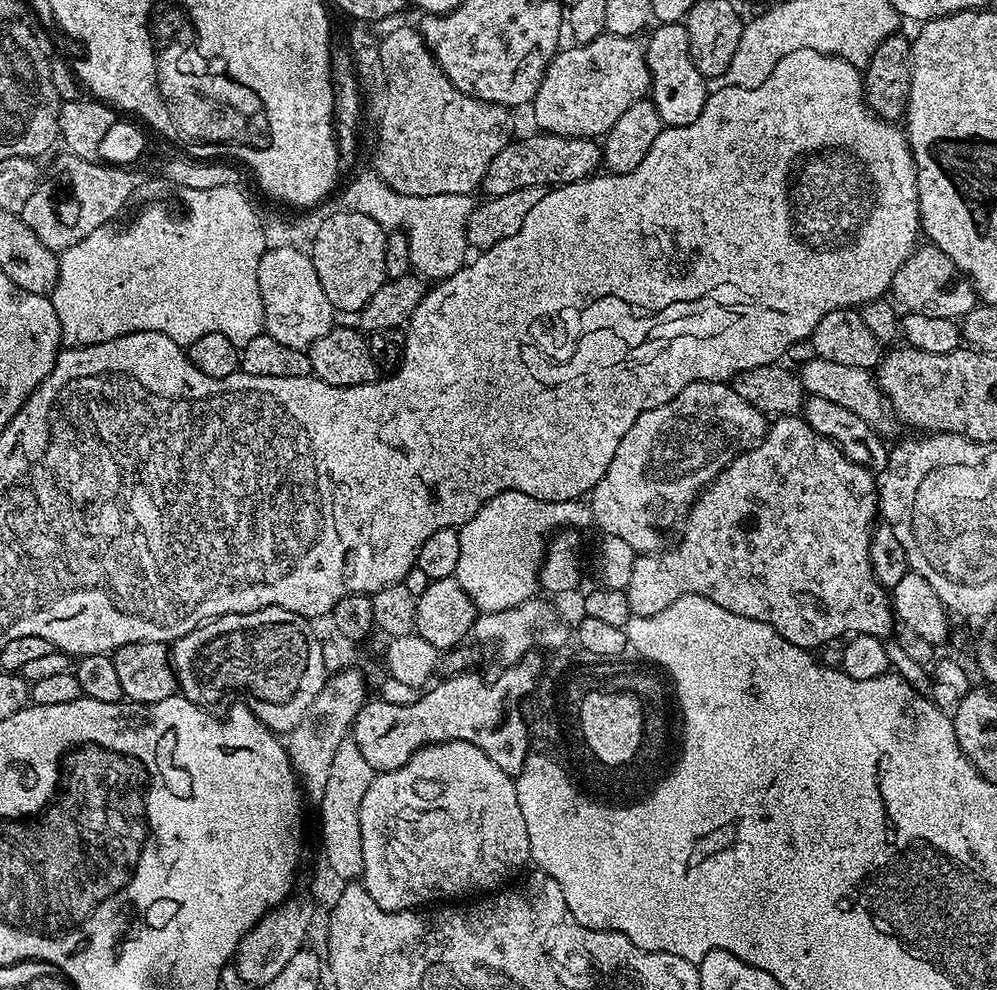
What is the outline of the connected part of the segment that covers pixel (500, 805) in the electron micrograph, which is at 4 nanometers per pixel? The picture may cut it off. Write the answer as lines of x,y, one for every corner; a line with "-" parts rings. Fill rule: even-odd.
447,740
441,744
428,744
425,748
419,748
398,770
375,773
369,788
366,790
365,796
362,797
362,810
358,810
358,822
362,826
362,862
364,863
362,883
365,890
370,894
370,898
374,898
374,902
378,902
378,906
387,912
407,912
409,910
419,909
421,906
432,906
437,902
456,902
459,901
456,900
459,896
476,898
481,894
495,893
501,886
507,885
509,881
511,881
508,879
510,879
524,863
527,865
530,860
530,838
526,834
526,822
522,819
522,806
518,806
518,790
516,789
515,779
508,776
506,770
498,770
498,762
490,762
490,758
486,758
486,754
482,754
482,750
478,750
478,746
474,746
470,742
462,742
461,740

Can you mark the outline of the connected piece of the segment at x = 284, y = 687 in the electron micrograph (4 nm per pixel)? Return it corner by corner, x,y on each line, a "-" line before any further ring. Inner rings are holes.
274,607
259,608
253,612
231,612
225,616
217,616
214,620
205,620
204,623
199,624
194,630
190,630
190,634
186,634
182,639
175,641
171,645
172,669
176,672
176,682
179,691
190,703
201,706
212,706
208,704
216,704
219,700
226,699
227,696
236,696
232,698
243,702
272,732
286,734
290,730
294,730
294,726
298,726
298,722
302,722
302,714
306,714
306,710
310,710
310,702
314,702
314,698
322,690
326,679
326,671
324,672
324,648
320,645
319,638
312,633
312,628
308,624
311,623
305,617
294,614
285,608

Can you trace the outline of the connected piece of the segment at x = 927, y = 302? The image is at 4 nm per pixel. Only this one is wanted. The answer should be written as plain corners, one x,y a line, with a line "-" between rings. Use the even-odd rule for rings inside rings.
931,242
921,243
912,255
906,258
906,262
902,262
898,274
894,274
892,279
890,296
904,312
955,321
970,314
970,310
974,310
978,303
976,288
971,280
963,274
958,274
954,262
950,262
950,258
942,254
942,250
938,250
938,246

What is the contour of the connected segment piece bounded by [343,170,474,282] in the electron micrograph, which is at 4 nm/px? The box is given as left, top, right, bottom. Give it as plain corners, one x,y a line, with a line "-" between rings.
375,171
359,172
355,173
357,176
344,188
343,207
350,212
366,214
366,218
374,218
374,222
381,224
385,230
405,233
408,237
413,273
429,281
432,279
432,282
439,282
464,267
470,256
466,226
474,207
471,195
398,194
382,177
377,176

